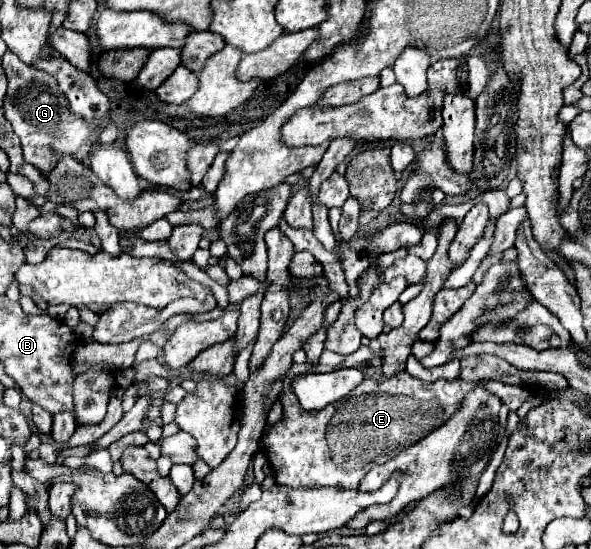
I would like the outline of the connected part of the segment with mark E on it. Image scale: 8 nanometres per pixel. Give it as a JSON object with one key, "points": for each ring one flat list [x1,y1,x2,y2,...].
{"points":[[360,347,356,353,348,355,348,367,356,367,362,369,366,379,360,387,356,387,356,391,352,391,352,395,346,395,344,399,326,405,320,411,304,411,292,391,292,379,294,373,298,371,296,367,292,367,286,375,284,375,284,387,280,393,280,401,282,401,282,419,274,425,266,425,264,427,264,435,262,435,262,451,268,459,268,463,274,469,274,477,278,485,286,485,286,487,336,487,336,489,356,489,360,479,378,463,386,463,388,459,392,459,394,455,398,455,400,451,404,451,406,447,410,447,412,443,418,443,424,435,428,435,428,431,434,431,436,427,440,427,440,423,444,423,446,419,450,419,456,413,456,407,462,405,462,401,466,399,466,395,470,391,474,391,476,387,486,389,490,395,496,395,504,405,508,405,508,409,520,409,522,403,532,401,538,395,538,389,534,387,524,387,524,385,506,385,500,381,464,381,464,379,454,379,454,381,446,381,440,379,436,383,424,383,420,379,410,377,406,371,398,373,396,377,382,381,380,379,380,369,382,369,382,361,380,357,372,357,368,347]]}

